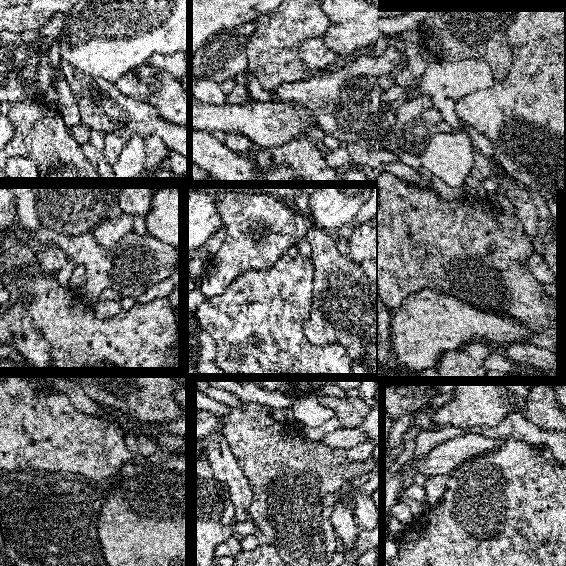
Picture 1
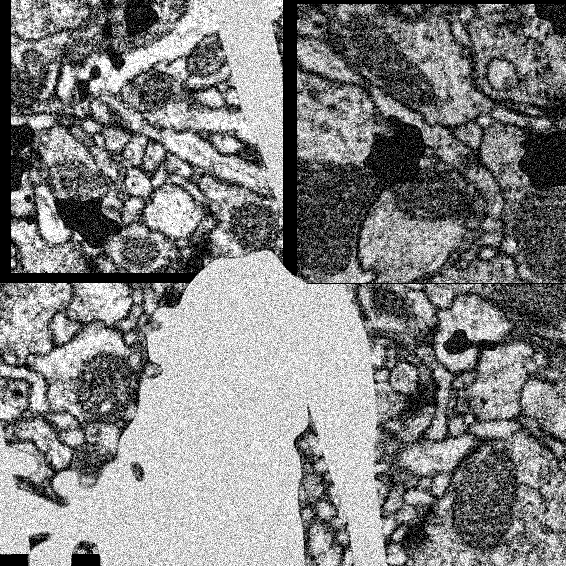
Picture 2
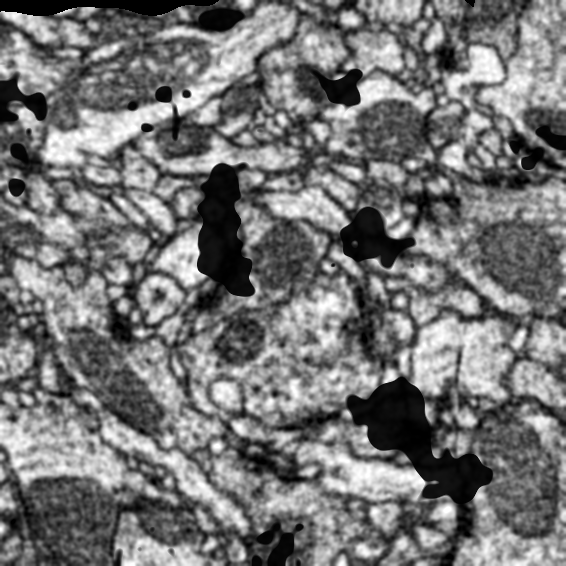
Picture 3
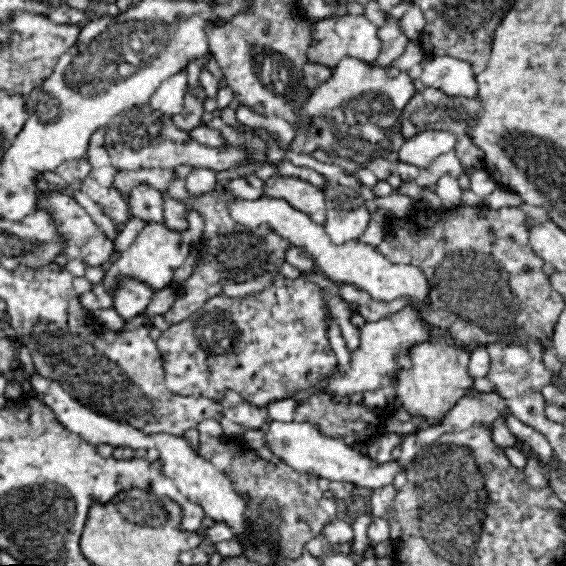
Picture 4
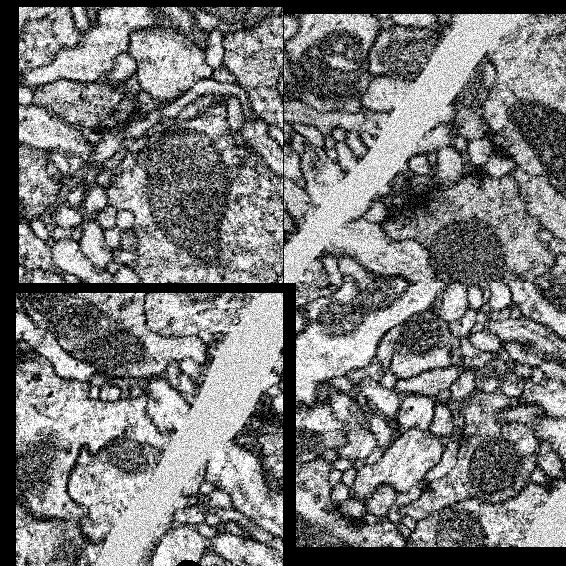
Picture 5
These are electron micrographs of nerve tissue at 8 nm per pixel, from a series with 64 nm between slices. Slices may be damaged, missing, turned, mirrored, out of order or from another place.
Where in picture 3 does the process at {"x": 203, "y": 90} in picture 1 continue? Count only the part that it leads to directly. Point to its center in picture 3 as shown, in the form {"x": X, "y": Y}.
{"x": 245, "y": 139}

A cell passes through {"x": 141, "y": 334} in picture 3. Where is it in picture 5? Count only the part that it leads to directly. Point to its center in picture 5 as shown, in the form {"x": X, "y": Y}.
{"x": 355, "y": 508}

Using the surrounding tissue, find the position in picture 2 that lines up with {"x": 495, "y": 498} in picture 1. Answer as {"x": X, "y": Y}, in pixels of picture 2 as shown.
{"x": 500, "y": 502}

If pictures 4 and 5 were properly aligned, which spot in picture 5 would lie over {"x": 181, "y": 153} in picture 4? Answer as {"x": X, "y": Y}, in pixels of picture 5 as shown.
{"x": 456, "y": 356}

